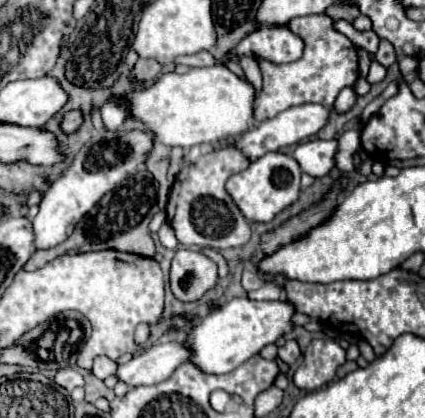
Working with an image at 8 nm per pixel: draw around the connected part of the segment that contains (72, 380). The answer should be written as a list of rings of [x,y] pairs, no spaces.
[[[66,367],[66,369],[60,369],[60,371],[56,373],[54,381],[56,381],[58,385],[62,385],[64,389],[68,389],[68,391],[72,391],[74,387],[80,387],[80,385],[84,385],[84,379],[82,379],[82,375],[80,375],[76,369],[70,369],[70,367]]]

